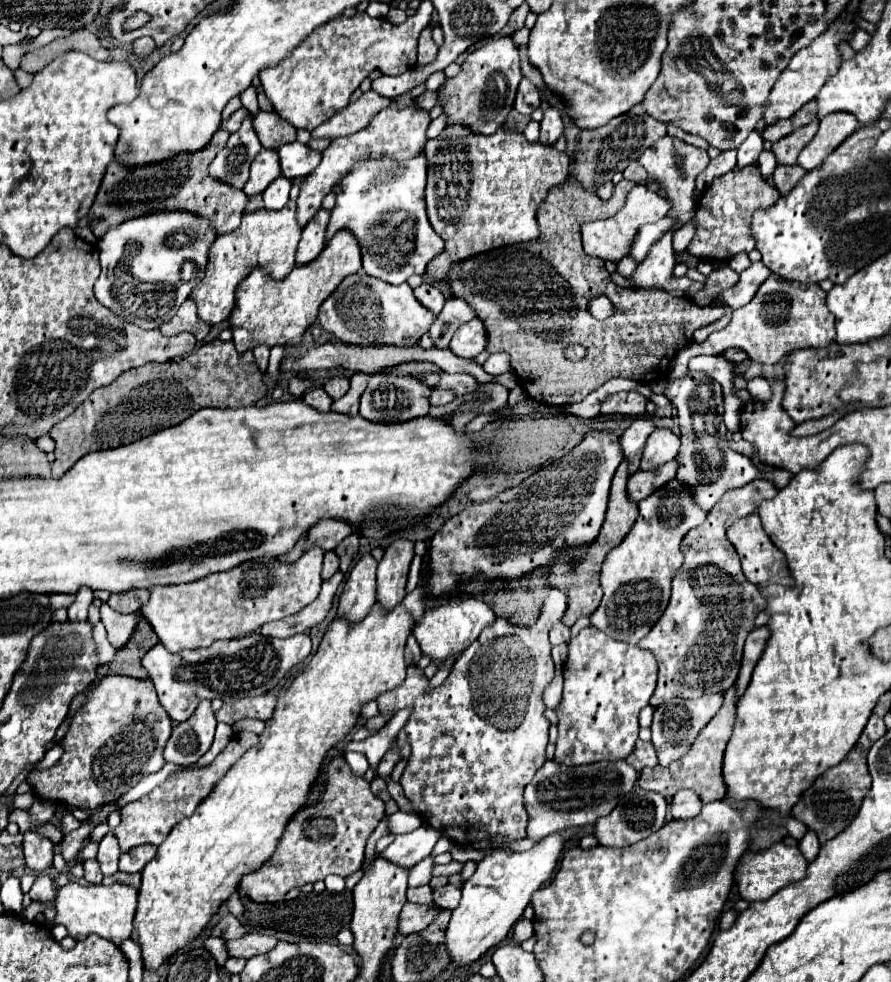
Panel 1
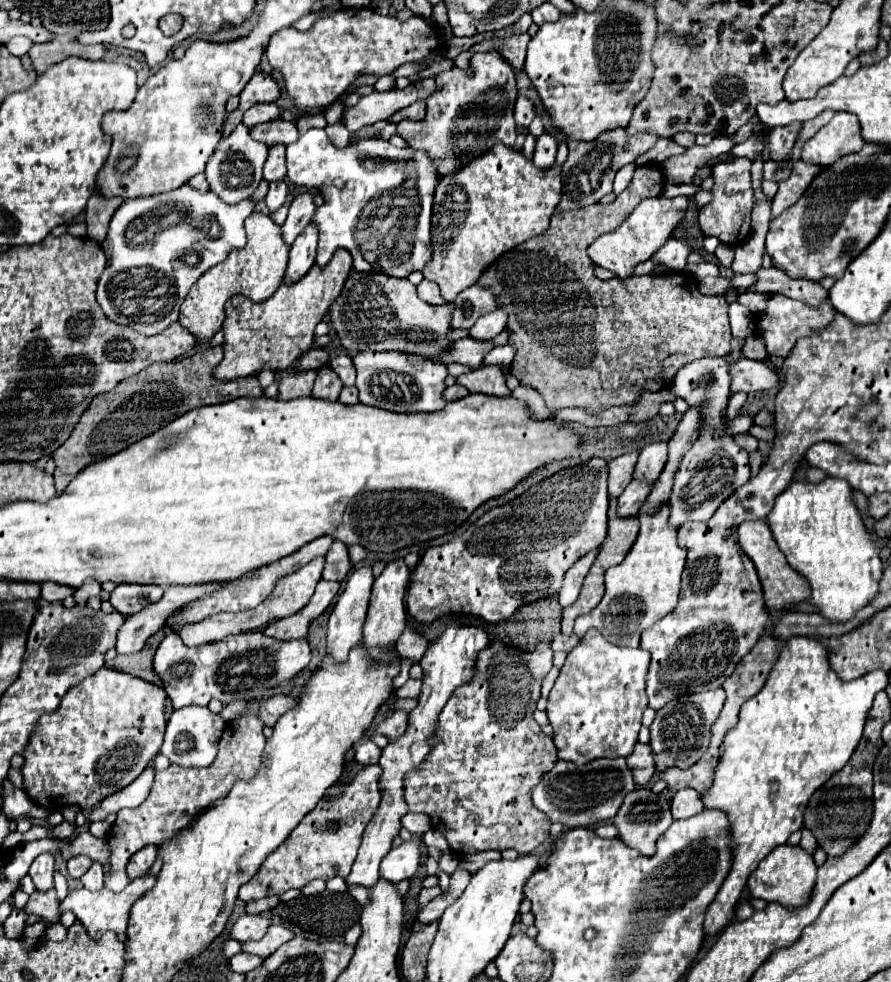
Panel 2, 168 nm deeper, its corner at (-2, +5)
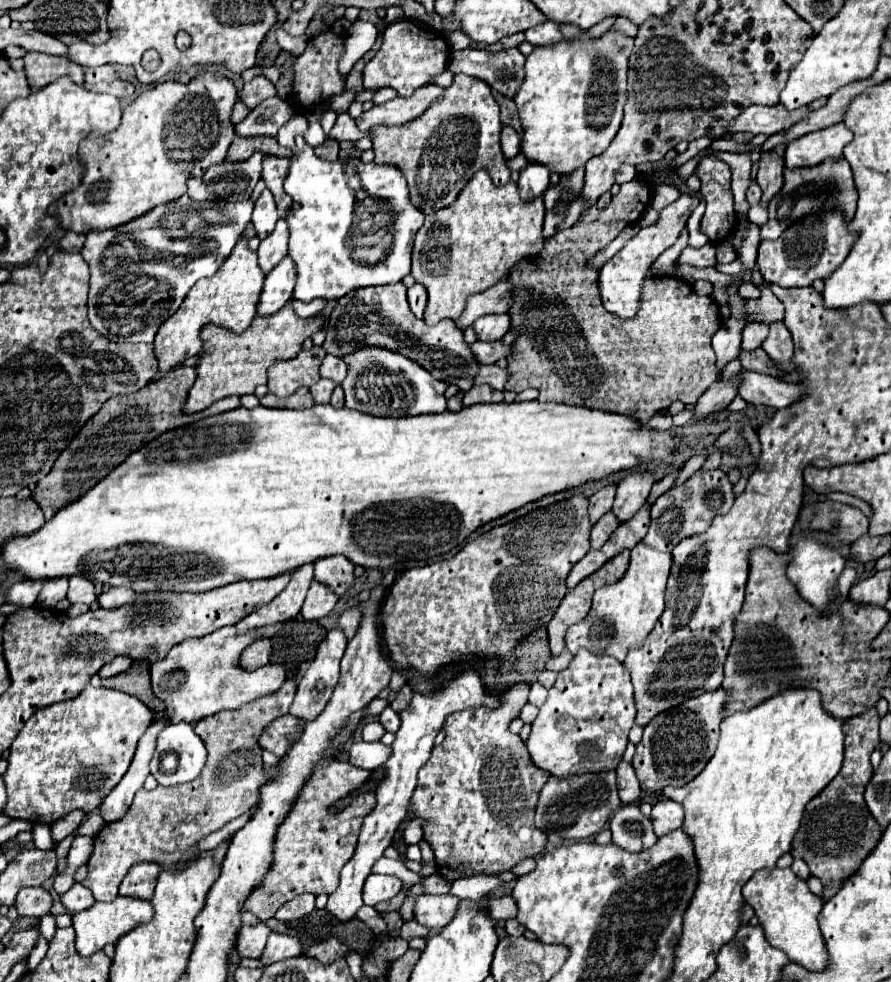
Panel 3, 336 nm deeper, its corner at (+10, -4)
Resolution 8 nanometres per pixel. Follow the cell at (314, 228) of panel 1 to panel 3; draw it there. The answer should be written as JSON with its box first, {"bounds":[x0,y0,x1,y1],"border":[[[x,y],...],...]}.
{"bounds":[256,255,296,317],"border":[[[286,255],[274,267],[274,271],[266,275],[256,313],[260,317],[268,317],[280,311],[292,299],[294,283],[296,283],[296,265],[292,263],[292,257]]]}

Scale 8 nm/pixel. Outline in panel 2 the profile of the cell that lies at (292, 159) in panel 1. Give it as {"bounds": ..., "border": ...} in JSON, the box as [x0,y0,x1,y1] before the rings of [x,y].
{"bounds":[286,128,438,278],"border":[[[312,128],[300,136],[294,144],[286,148],[288,180],[304,186],[316,188],[326,202],[318,206],[312,222],[320,230],[316,264],[326,266],[336,248],[346,248],[354,258],[354,268],[360,272],[380,272],[394,278],[408,278],[414,270],[424,270],[432,258],[430,246],[430,218],[432,218],[432,198],[438,174],[434,170],[432,158],[422,150],[396,148],[388,140],[362,140],[358,146],[336,148],[324,130]]]}

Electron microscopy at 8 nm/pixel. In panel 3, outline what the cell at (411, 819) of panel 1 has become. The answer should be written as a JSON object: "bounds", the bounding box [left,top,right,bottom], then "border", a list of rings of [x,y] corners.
{"bounds":[404,817,424,845],"border":[[[416,817],[408,823],[408,827],[404,829],[404,841],[408,845],[422,841],[422,825],[424,825],[424,819],[420,819],[420,817]]]}

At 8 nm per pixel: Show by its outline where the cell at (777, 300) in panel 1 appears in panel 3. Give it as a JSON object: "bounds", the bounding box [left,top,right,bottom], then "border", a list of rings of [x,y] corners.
{"bounds":[762,323,794,363],"border":[[[772,323],[770,325],[770,335],[768,339],[762,343],[762,349],[776,359],[776,363],[784,363],[792,359],[794,353],[794,345],[792,345],[792,335],[786,329],[784,323]]]}

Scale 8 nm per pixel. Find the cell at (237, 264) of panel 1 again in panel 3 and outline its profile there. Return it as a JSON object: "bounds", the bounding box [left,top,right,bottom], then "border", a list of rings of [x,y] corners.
{"bounds":[154,237,264,371],"border":[[[242,237],[236,243],[232,255],[224,261],[224,267],[212,279],[200,279],[190,293],[186,295],[180,309],[162,323],[160,331],[154,339],[154,355],[158,359],[158,369],[168,371],[178,367],[184,359],[194,357],[200,353],[200,329],[208,323],[218,325],[222,329],[230,329],[232,333],[242,333],[250,327],[252,319],[256,317],[256,305],[264,283],[264,273],[258,267],[256,253],[248,249],[248,239]]]}

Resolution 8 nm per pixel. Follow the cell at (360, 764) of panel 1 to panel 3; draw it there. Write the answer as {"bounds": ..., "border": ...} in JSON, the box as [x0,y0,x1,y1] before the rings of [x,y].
{"bounds":[350,741,392,771],"border":[[[358,741],[350,747],[350,763],[370,771],[382,767],[388,761],[388,755],[392,755],[392,747],[384,745],[382,741],[374,741],[374,743]]]}

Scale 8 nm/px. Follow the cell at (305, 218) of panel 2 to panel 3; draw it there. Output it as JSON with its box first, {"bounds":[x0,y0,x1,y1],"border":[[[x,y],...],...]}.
{"bounds":[256,219,288,273],"border":[[[280,219],[276,223],[276,229],[266,239],[260,241],[256,253],[258,253],[258,265],[264,273],[270,273],[282,261],[282,257],[288,255],[288,227],[284,219]]]}

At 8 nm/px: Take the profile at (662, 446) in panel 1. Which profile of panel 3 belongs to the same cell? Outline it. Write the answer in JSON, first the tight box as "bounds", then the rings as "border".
{"bounds":[614,473,654,523],"border":[[[630,473],[616,489],[614,499],[614,515],[618,523],[626,523],[636,515],[636,511],[646,503],[646,497],[650,493],[650,487],[654,485],[654,479],[650,473]]]}

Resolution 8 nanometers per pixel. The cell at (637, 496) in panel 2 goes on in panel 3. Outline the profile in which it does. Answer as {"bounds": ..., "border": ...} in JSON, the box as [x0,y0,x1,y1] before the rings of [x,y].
{"bounds":[590,513,618,549],"border":[[[606,513],[594,527],[592,527],[592,533],[590,533],[590,547],[592,549],[600,549],[608,537],[612,535],[612,531],[618,527],[618,521],[614,517],[614,513]]]}

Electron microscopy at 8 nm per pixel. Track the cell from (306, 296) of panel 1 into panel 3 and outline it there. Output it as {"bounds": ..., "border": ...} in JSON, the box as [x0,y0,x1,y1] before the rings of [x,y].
{"bounds":[184,305,324,413],"border":[[[292,305],[286,307],[270,317],[254,317],[252,325],[242,333],[236,335],[222,327],[206,325],[200,333],[202,337],[202,351],[196,363],[196,383],[192,385],[184,413],[198,413],[208,409],[212,403],[230,397],[230,395],[250,395],[258,385],[266,385],[266,369],[276,361],[288,361],[296,357],[302,349],[302,343],[320,331],[324,325],[324,317],[310,317],[300,319],[294,315]]]}

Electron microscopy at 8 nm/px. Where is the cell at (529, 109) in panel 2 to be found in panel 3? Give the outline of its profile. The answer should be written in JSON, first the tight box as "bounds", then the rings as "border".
{"bounds":[500,127,520,159],"border":[[[504,127],[502,129],[502,141],[500,141],[500,145],[502,145],[502,151],[504,151],[506,159],[516,157],[518,151],[520,151],[520,137],[518,137],[518,133],[512,127]]]}

